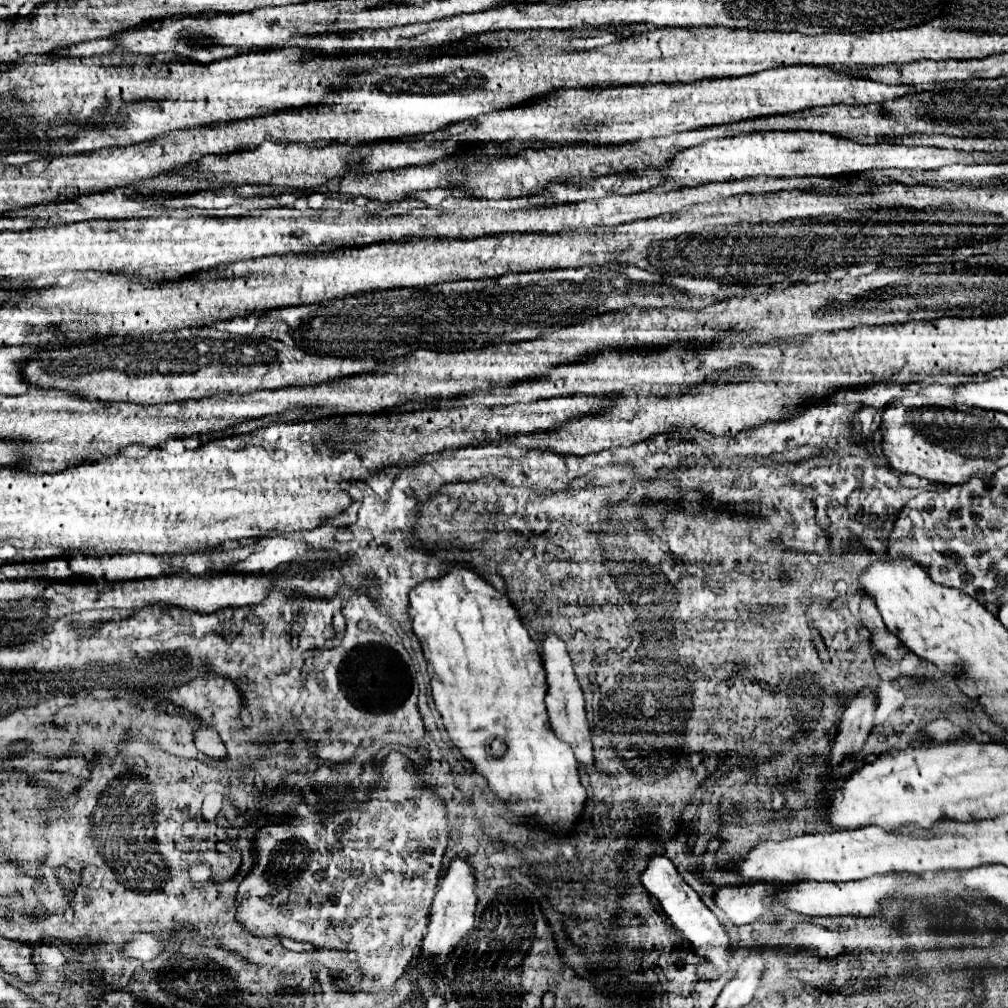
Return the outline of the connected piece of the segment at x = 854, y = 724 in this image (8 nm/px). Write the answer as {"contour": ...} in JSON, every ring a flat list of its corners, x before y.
{"contour":[[862,688,862,692,850,700,842,714,836,744,830,754,832,764,840,764,846,754,862,750,870,730,874,728,874,712,876,698,870,694,870,688]]}

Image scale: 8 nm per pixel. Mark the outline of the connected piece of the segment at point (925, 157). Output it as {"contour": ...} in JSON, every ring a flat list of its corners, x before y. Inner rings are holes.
{"contour":[[752,132,732,138,712,140,700,146,684,148,676,152,670,168,660,174,682,182,686,186,698,186,704,182,742,180,754,176,840,176,858,174,864,170,880,168,910,168,932,170,948,164,988,164,994,162,988,152,964,152,946,150,936,146,904,146,904,144,860,144,850,138,826,134,826,132]]}

